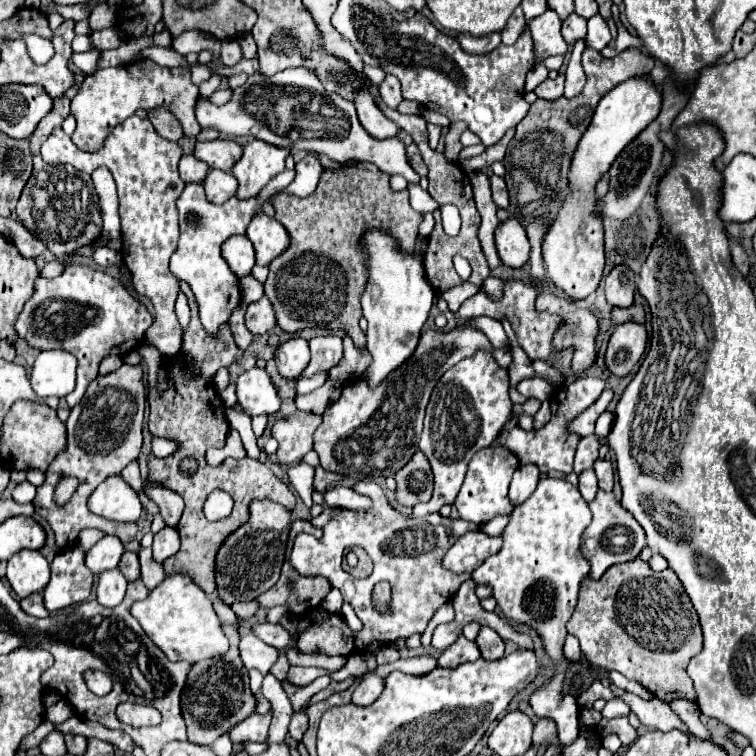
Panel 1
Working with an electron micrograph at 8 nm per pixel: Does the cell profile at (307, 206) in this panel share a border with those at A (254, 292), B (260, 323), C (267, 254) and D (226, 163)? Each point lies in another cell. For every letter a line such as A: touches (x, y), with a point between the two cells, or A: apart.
A: touches (263, 289)
B: touches (272, 308)
C: touches (288, 241)
D: apart

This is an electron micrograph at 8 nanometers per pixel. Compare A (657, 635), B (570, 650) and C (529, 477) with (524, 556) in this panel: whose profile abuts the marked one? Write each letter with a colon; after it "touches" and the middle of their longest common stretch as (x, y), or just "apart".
A: touches (575, 605)
B: touches (563, 652)
C: touches (530, 495)

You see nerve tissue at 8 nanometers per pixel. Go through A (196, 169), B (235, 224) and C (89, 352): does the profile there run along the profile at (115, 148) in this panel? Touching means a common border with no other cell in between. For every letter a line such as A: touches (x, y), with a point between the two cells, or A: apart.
A: touches (178, 171)
B: touches (178, 235)
C: touches (147, 329)

